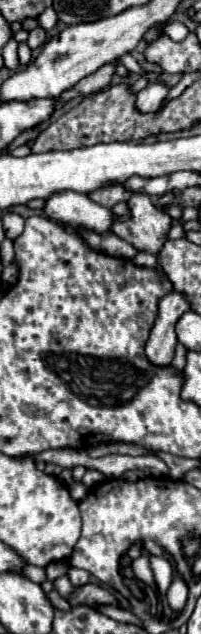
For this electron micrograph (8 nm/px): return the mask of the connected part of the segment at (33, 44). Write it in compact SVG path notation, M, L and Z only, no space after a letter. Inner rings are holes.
M41 26L33 28L33 30L29 32L29 38L27 38L29 48L31 48L31 50L35 50L35 48L39 48L43 42L45 42L45 30L43 30Z

